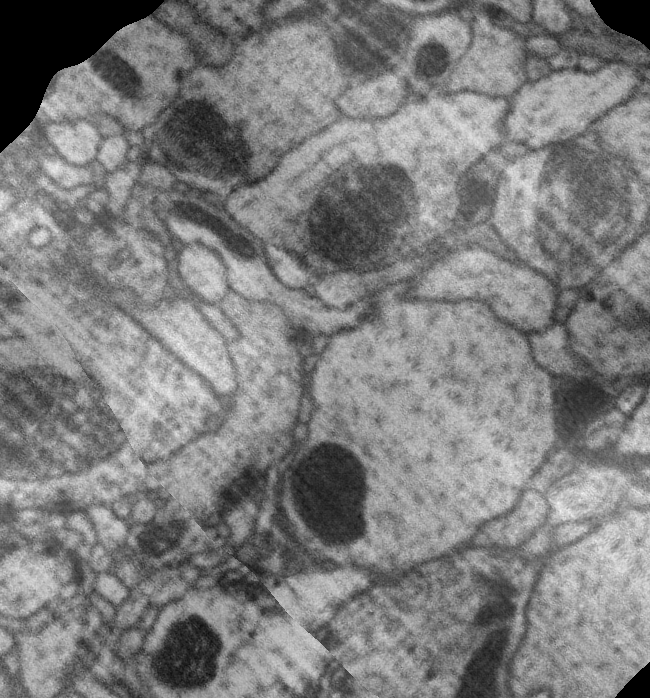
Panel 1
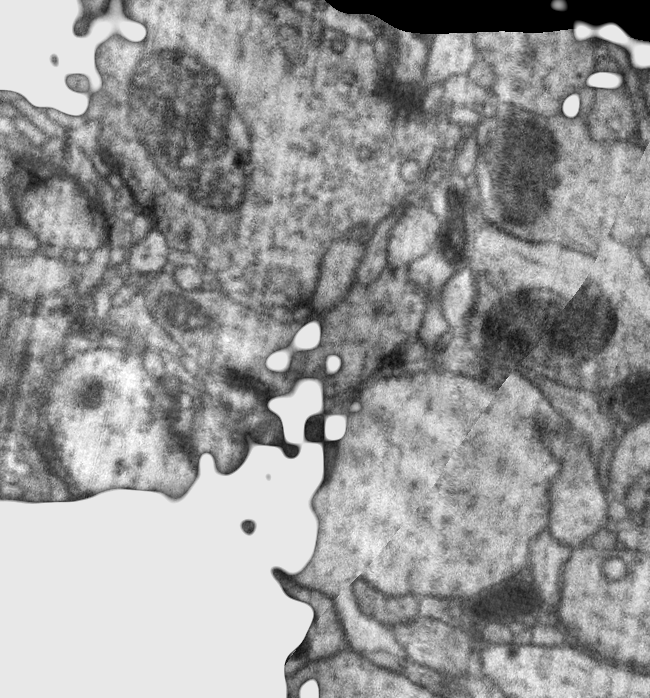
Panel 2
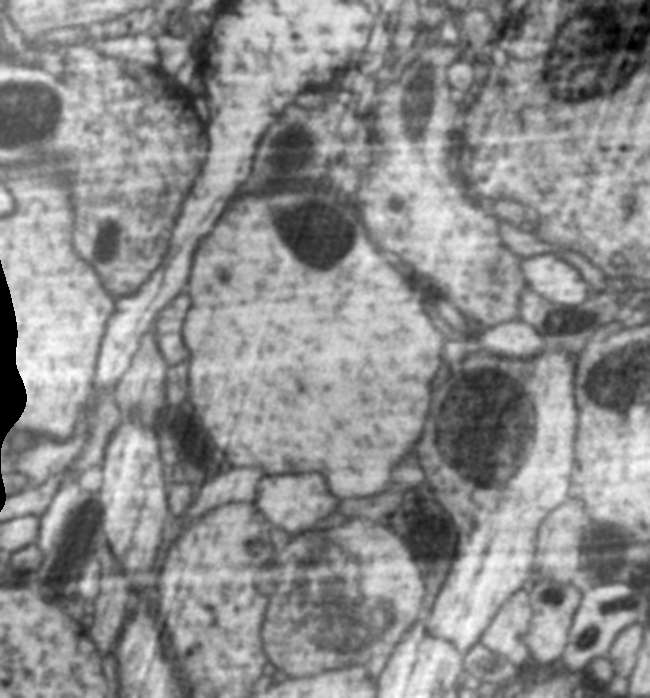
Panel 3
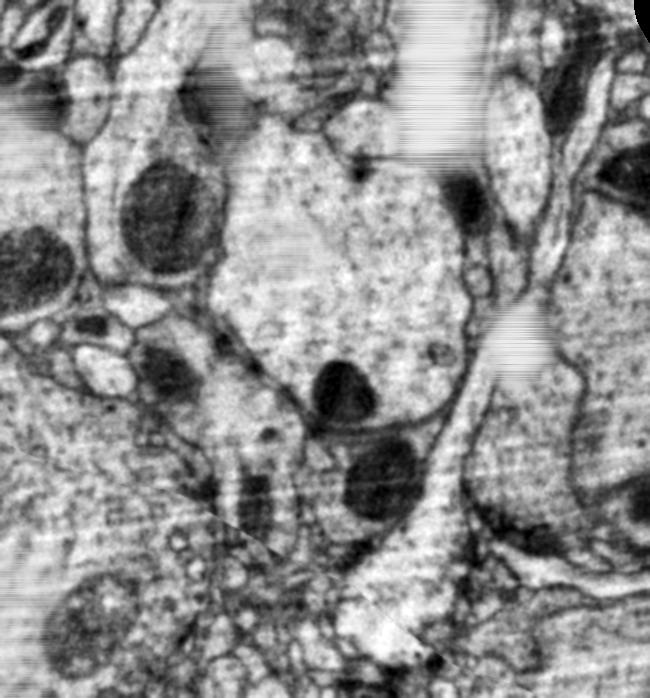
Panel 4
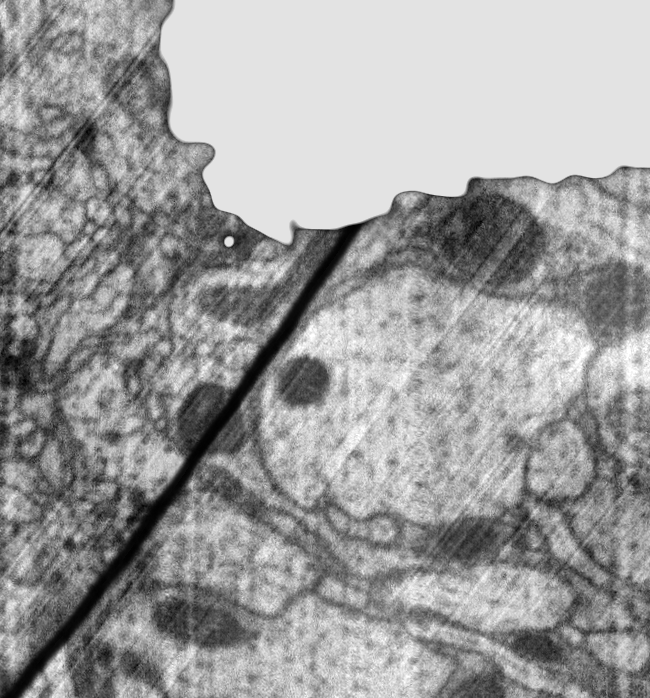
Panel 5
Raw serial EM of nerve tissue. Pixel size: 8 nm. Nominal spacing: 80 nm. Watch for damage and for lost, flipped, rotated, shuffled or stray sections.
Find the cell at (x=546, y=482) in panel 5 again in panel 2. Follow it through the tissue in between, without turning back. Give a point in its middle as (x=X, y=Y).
(x=579, y=507)

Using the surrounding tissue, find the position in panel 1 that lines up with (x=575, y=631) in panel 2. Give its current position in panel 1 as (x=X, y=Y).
(x=639, y=367)

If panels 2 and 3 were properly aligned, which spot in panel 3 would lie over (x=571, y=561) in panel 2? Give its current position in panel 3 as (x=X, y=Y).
(x=253, y=501)

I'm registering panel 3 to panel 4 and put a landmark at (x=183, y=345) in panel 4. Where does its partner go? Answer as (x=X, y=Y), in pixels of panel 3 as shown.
(x=478, y=302)

